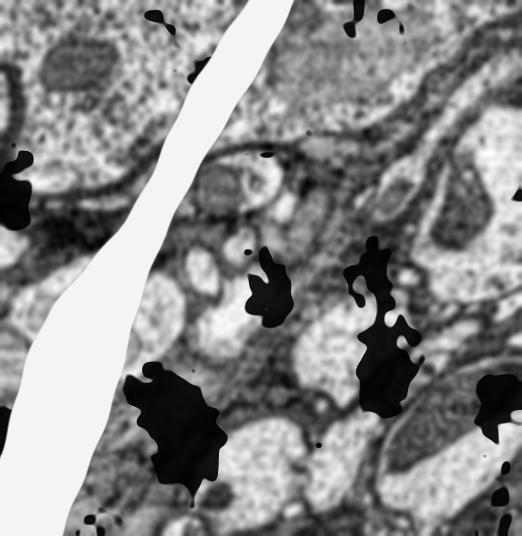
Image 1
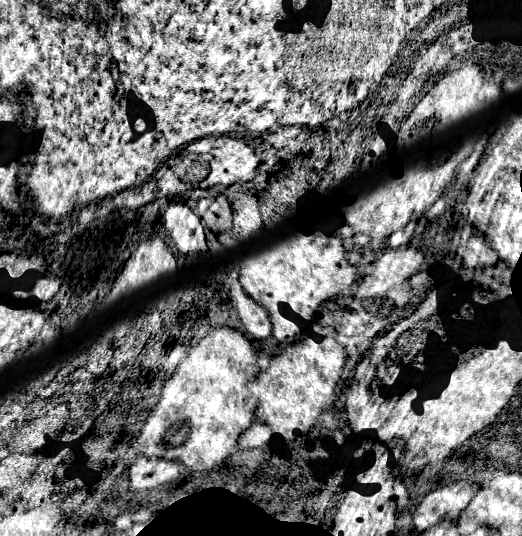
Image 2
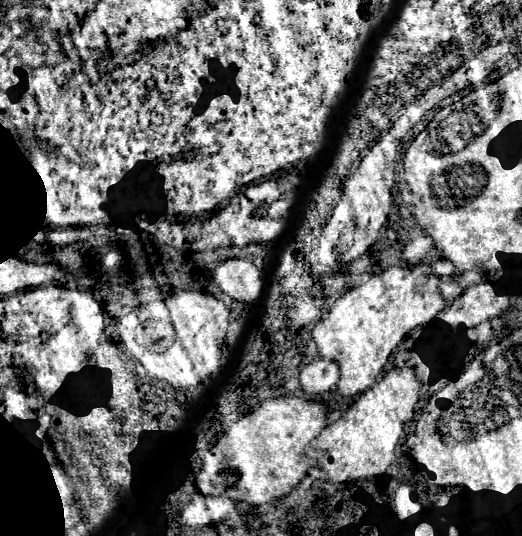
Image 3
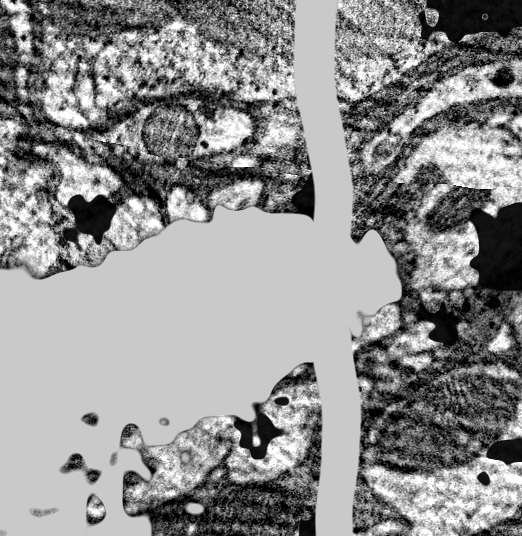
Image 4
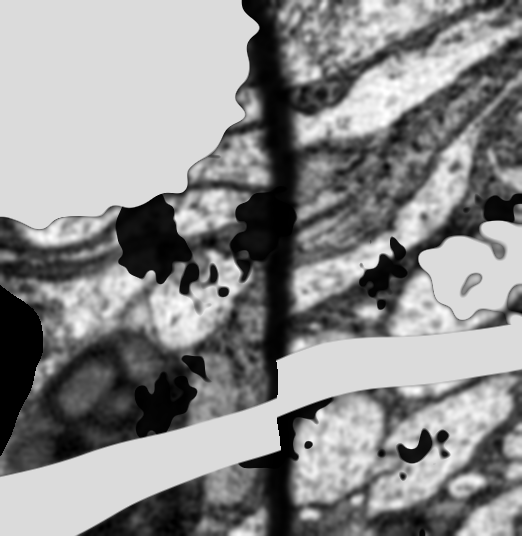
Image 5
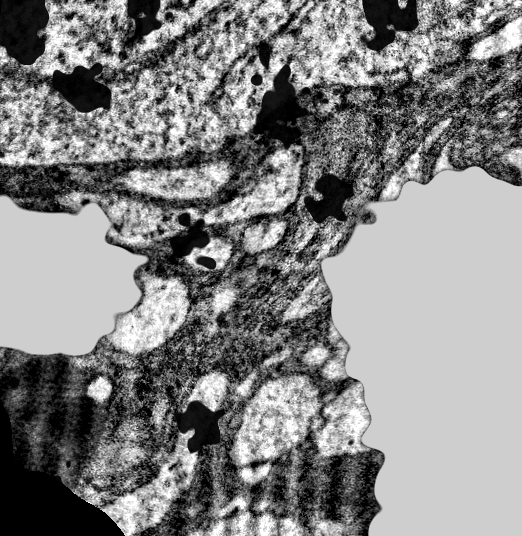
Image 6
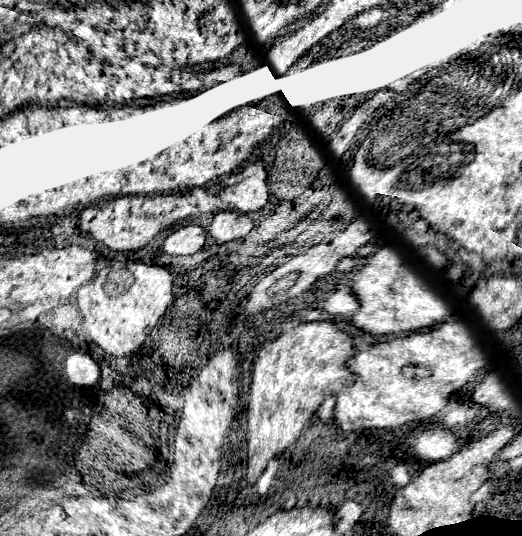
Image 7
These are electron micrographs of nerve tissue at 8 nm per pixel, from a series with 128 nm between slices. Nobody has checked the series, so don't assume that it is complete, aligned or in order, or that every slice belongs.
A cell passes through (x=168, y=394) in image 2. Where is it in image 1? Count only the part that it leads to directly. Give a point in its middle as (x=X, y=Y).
(x=239, y=487)

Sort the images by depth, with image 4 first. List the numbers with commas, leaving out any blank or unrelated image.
4, 1, 2, 3, 6, 7, 5

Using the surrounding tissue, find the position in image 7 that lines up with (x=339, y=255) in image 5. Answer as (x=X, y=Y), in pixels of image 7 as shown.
(x=330, y=243)

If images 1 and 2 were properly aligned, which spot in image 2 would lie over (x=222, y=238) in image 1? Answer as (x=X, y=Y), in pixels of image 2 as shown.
(x=199, y=197)

